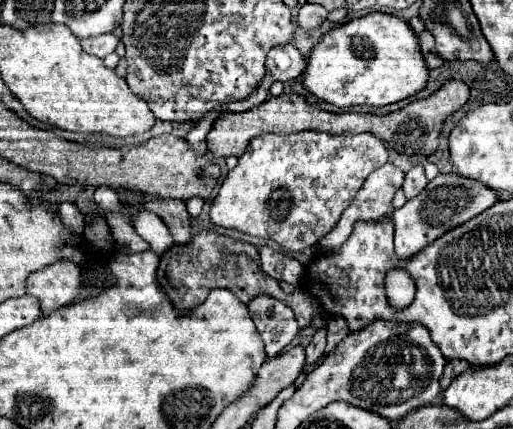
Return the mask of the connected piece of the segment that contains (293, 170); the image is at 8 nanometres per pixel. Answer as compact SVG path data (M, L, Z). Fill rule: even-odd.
M300 131L296 135L258 135L250 141L238 165L226 175L218 197L212 203L212 223L226 229L238 229L248 235L276 241L286 251L304 251L328 235L340 221L344 209L354 201L362 181L388 161L388 151L372 133L362 135L326 135L318 131Z

